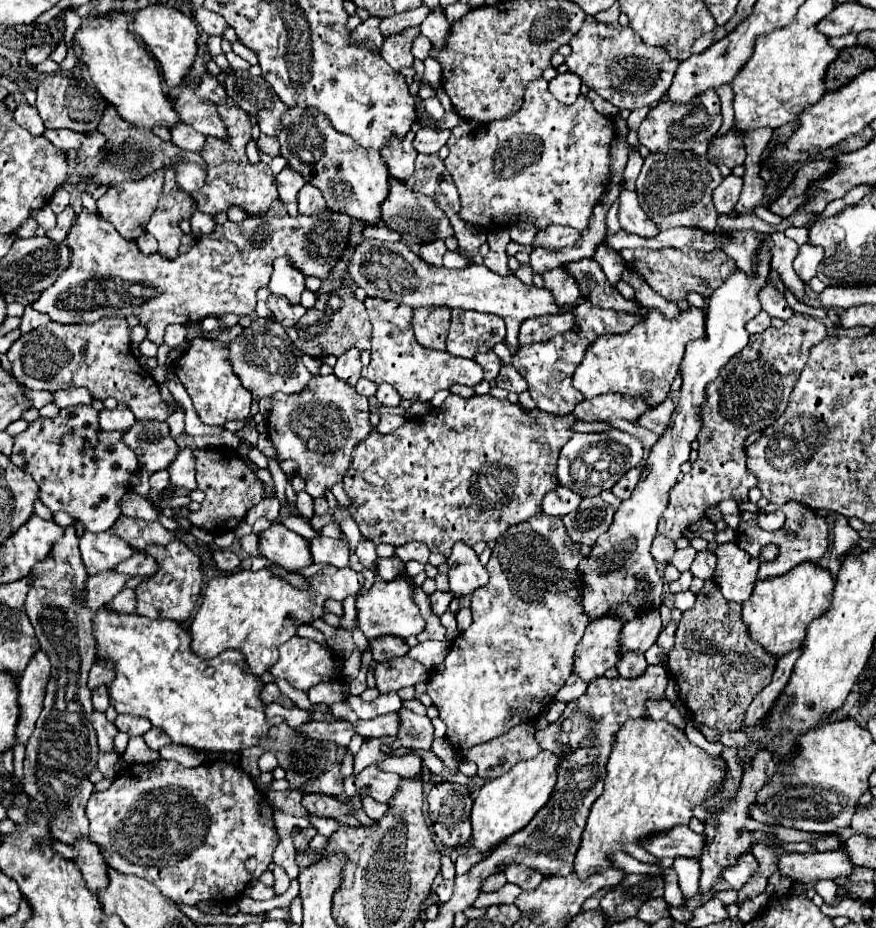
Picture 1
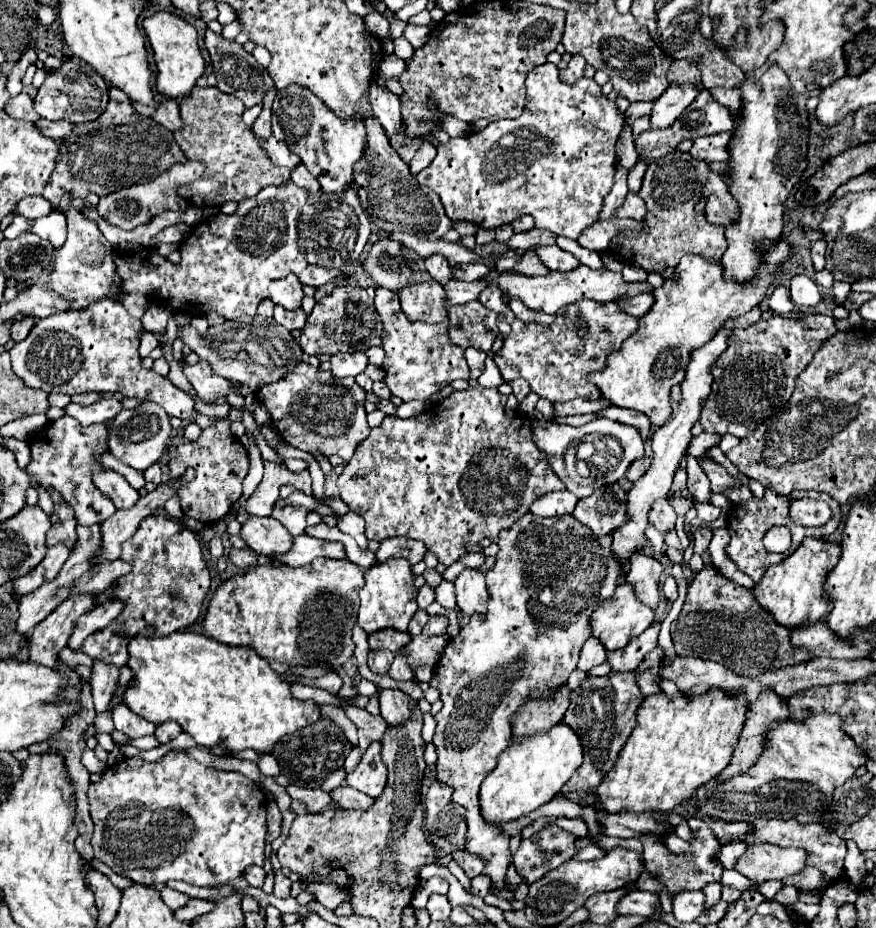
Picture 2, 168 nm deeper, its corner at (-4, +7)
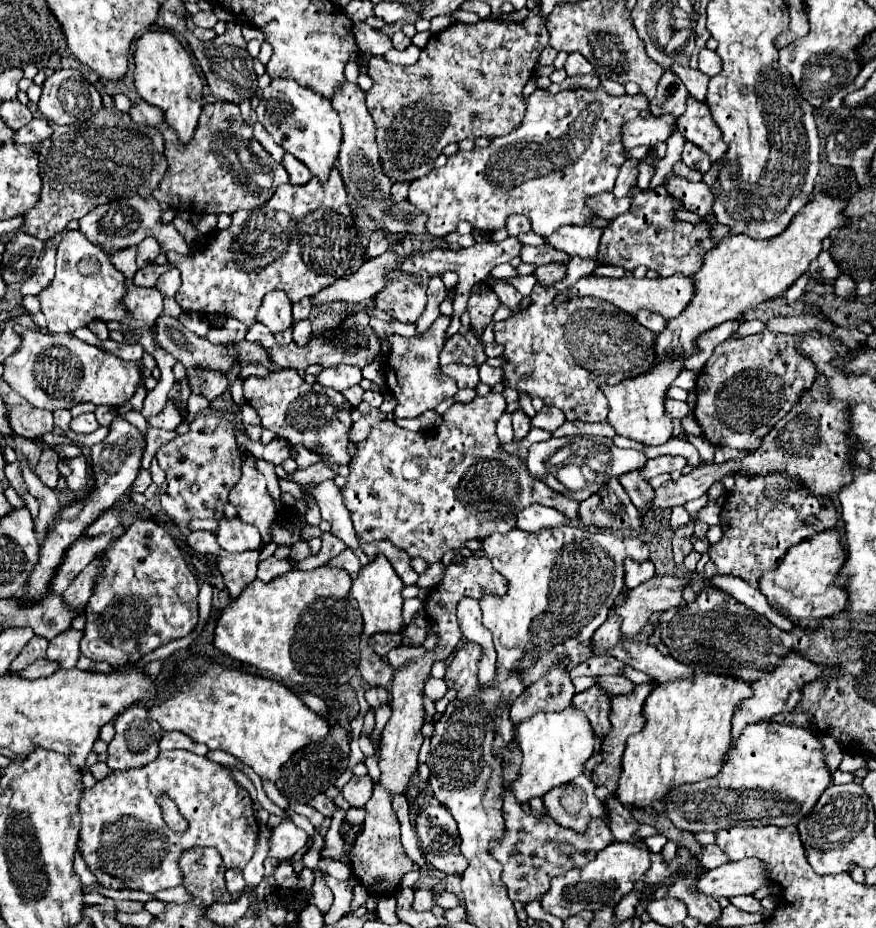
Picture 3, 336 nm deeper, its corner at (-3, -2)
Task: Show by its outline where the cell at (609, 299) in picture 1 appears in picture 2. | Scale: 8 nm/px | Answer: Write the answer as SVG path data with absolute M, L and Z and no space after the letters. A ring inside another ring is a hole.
M644 292L644 294L638 294L638 296L634 296L634 298L624 298L624 296L622 296L622 298L618 298L616 302L618 302L618 306L626 313L640 318L640 314L646 314L646 312L652 308L654 296L652 296L652 292Z

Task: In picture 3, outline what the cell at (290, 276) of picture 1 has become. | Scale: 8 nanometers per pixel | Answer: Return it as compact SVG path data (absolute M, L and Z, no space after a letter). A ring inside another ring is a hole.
M283 291L267 293L255 315L255 321L269 327L271 333L289 329L293 323L293 317L291 317L291 301L287 299L287 295L283 295Z

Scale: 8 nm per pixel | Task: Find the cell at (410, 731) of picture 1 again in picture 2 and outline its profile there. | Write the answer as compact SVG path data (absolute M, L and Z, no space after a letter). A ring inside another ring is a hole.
M392 688L380 690L380 714L390 726L404 726L416 708L416 700L406 692Z

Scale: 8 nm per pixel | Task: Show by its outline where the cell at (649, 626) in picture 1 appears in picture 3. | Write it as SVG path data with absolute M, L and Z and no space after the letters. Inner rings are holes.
M625 559L625 585L627 587L637 587L639 583L651 579L655 575L655 567L651 561L633 561Z

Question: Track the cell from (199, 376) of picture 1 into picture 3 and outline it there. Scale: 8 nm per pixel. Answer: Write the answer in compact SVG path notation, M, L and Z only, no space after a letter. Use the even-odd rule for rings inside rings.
M191 395L191 397L187 399L187 413L197 415L197 413L205 411L207 405L209 405L209 403L207 403L207 399L203 399L203 395Z

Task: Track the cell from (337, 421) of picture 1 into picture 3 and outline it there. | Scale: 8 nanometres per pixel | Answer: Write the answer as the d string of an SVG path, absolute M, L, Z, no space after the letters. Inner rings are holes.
M279 369L267 377L249 377L243 383L243 395L247 403L259 413L265 429L273 431L281 439L289 439L293 445L301 443L305 447L323 447L327 455L337 465L347 465L351 461L347 453L349 427L351 427L351 407L331 389L323 389L317 383L307 385L295 369Z

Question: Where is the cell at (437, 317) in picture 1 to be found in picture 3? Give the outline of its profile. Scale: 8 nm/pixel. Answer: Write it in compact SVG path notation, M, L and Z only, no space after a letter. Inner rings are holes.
M395 271L395 273L389 273L385 275L387 283L385 287L375 295L375 309L379 311L385 311L389 313L395 321L401 321L401 323L415 323L419 319L419 315L423 313L423 307L427 303L427 283L431 279L429 273L403 273L403 271Z

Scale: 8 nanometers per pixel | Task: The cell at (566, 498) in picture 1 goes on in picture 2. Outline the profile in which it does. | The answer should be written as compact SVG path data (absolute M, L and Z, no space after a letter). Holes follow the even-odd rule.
M568 490L548 492L530 506L530 512L538 516L564 516L564 514L572 514L576 502L578 498Z

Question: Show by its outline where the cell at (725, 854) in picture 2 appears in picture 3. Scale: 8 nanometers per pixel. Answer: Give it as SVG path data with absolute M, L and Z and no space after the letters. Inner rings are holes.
M705 845L705 847L701 849L699 861L701 861L703 867L715 869L715 867L721 867L723 863L727 863L727 857L719 851L719 847L715 847L715 845Z

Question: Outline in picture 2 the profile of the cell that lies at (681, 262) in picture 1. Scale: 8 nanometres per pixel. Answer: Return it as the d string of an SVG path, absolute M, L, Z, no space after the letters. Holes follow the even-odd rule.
M680 150L672 152L666 158L660 158L656 164L652 162L648 166L646 174L644 174L642 188L638 192L638 196L648 204L648 214L646 214L646 220L644 220L648 224L648 228L644 232L636 232L636 234L618 234L618 238L624 238L624 242L618 248L614 248L614 250L624 260L644 268L646 272L656 272L656 274L662 274L666 268L676 268L684 254L698 254L698 256L706 258L708 262L720 262L722 254L728 248L728 240L724 236L724 228L722 226L712 226L710 222L706 222L706 214L704 212L696 212L696 208L694 208L696 202L702 196L702 184L708 178L708 172L710 172L710 168L708 168L708 164L704 160L692 158L690 152L680 152Z

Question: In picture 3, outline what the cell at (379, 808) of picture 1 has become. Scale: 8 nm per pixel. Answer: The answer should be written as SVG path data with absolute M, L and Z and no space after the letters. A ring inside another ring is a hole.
M325 793L315 795L315 797L309 801L309 805L311 805L315 811L319 811L321 815L325 815L325 817L331 817L331 815L333 815L333 811L337 809L337 807L335 807L335 803L333 803Z

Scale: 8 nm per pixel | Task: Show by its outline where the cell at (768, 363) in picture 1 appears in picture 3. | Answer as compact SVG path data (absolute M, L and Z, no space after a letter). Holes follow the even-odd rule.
M761 331L743 339L727 339L715 347L695 387L697 405L693 415L707 441L747 451L755 451L761 445L761 439L815 381L815 367L797 353L799 339L799 335Z

